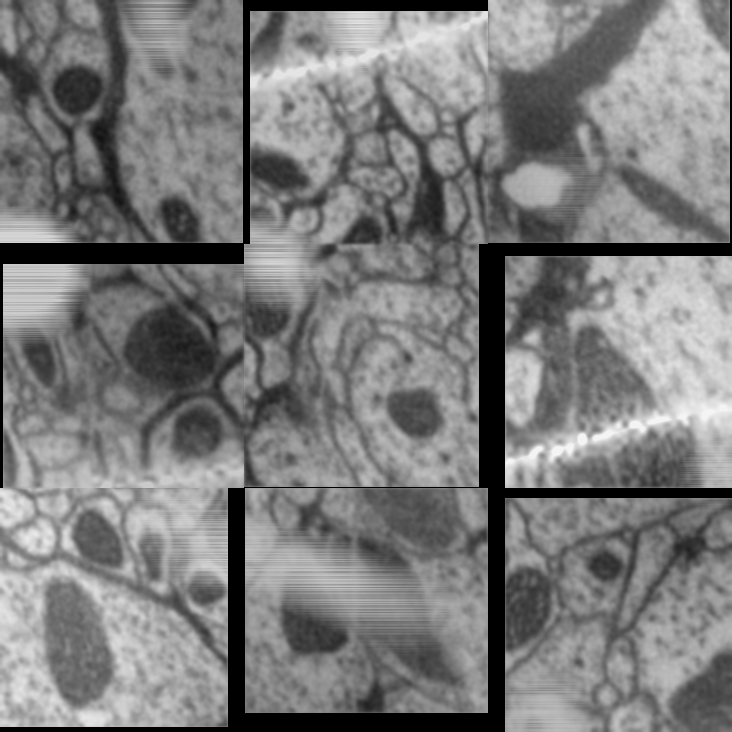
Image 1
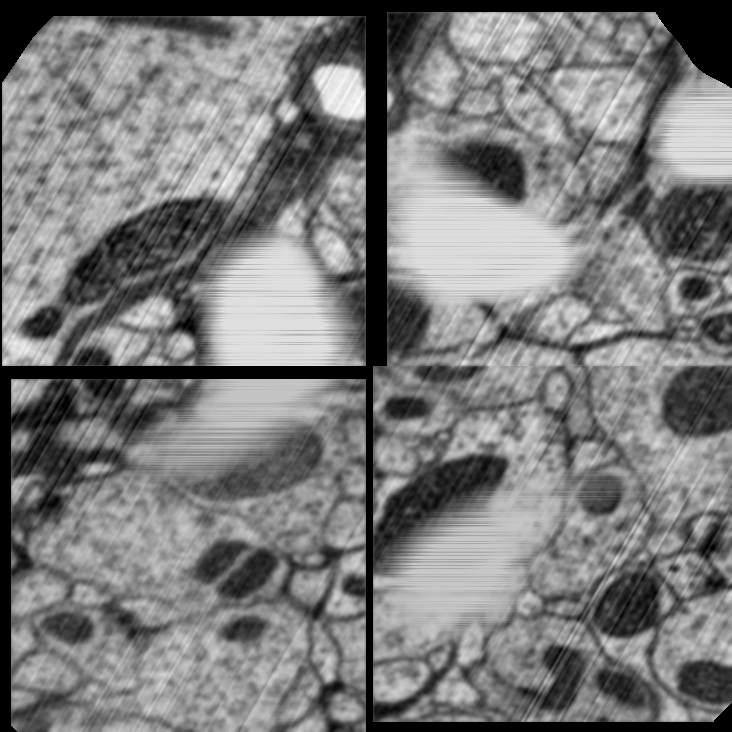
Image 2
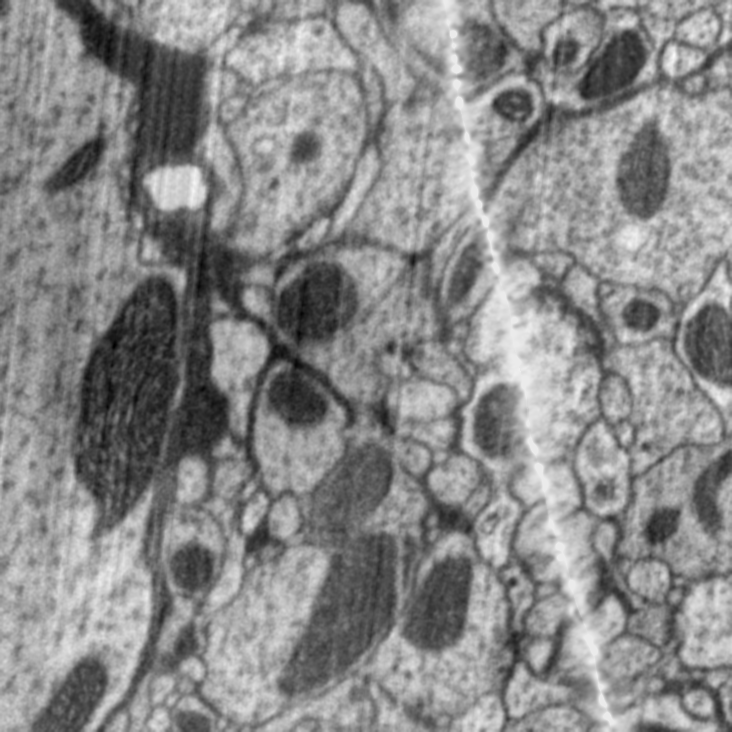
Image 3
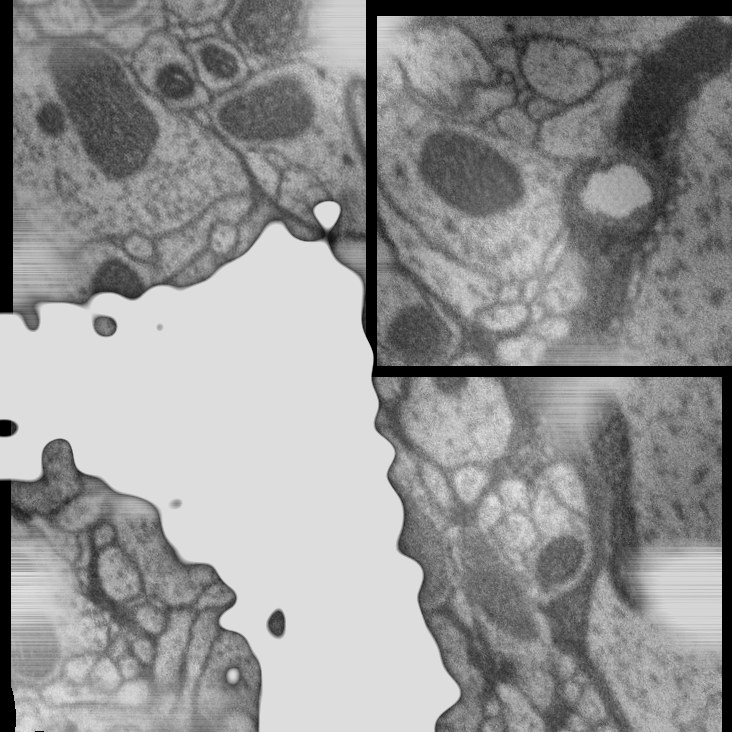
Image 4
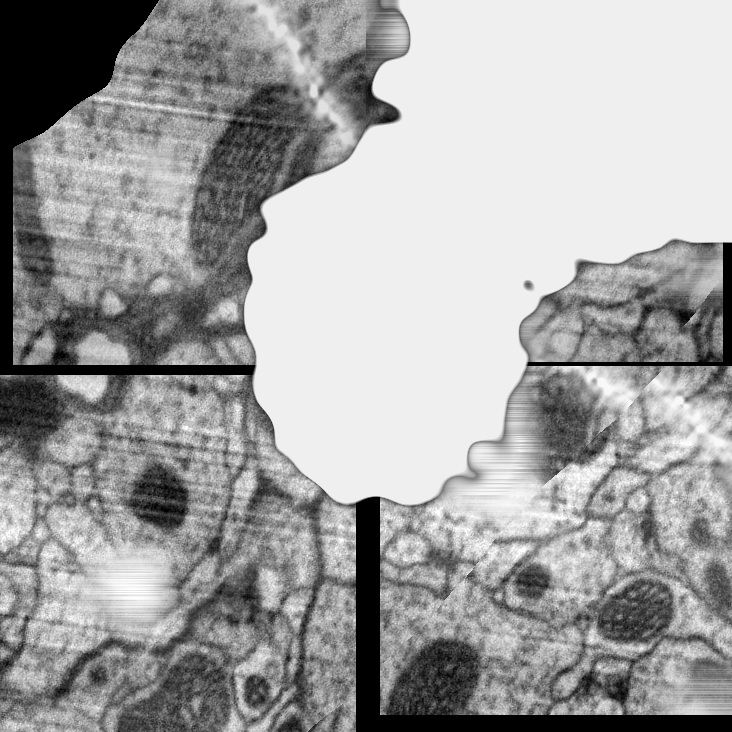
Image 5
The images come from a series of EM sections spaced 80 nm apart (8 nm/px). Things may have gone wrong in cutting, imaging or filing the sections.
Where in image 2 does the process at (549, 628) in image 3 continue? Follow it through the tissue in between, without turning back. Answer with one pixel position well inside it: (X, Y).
(347, 711)

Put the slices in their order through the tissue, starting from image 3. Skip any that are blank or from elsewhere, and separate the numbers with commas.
3, 1, 5, 2, 4

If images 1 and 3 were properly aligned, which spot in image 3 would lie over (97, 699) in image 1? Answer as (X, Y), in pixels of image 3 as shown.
(622, 217)

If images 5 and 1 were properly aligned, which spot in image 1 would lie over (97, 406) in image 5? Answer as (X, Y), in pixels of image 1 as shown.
(511, 165)

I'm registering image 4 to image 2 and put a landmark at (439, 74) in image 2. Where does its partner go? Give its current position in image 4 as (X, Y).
(559, 132)

